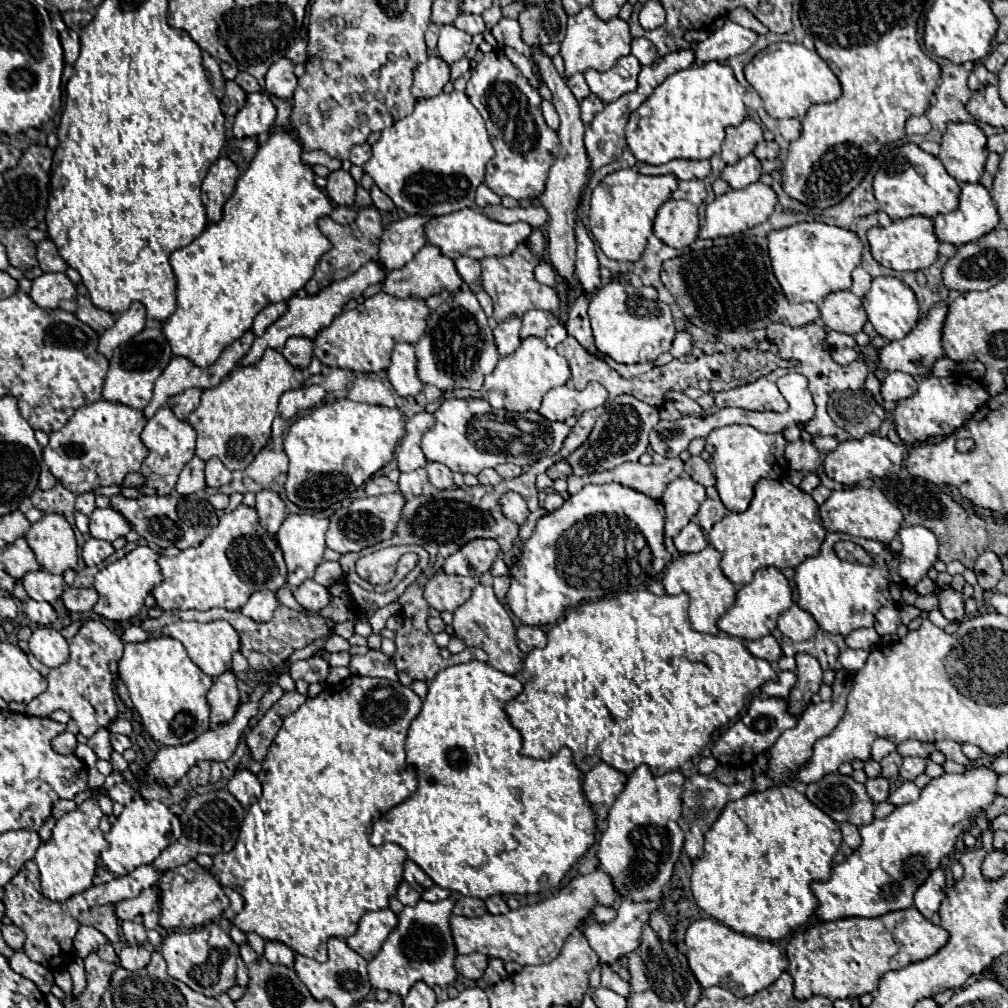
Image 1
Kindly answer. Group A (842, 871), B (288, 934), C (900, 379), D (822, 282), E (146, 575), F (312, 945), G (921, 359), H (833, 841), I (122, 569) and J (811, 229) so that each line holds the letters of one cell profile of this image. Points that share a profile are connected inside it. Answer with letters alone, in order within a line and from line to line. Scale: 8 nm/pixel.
A
B F
C
D J
E I
G
H

